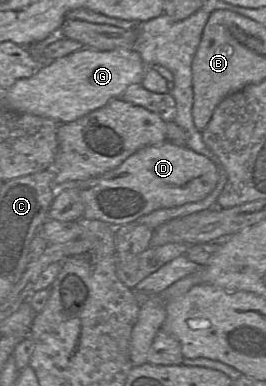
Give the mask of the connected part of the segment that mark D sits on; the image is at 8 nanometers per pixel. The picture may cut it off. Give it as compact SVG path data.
M170 141L146 146L129 156L118 167L94 178L66 183L52 201L48 219L61 222L80 220L82 217L103 221L112 227L123 226L161 208L171 208L203 200L216 187L219 174L216 165L187 145L178 146Z

